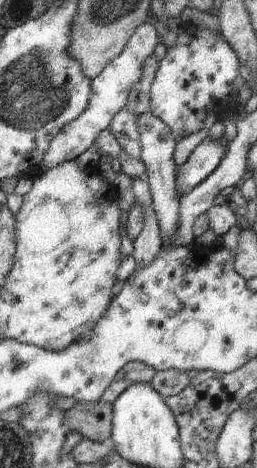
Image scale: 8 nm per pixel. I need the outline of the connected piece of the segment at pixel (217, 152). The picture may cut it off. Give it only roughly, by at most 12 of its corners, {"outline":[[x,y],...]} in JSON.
{"outline":[[226,135],[206,137],[177,169],[177,191],[205,181],[225,155]]}

